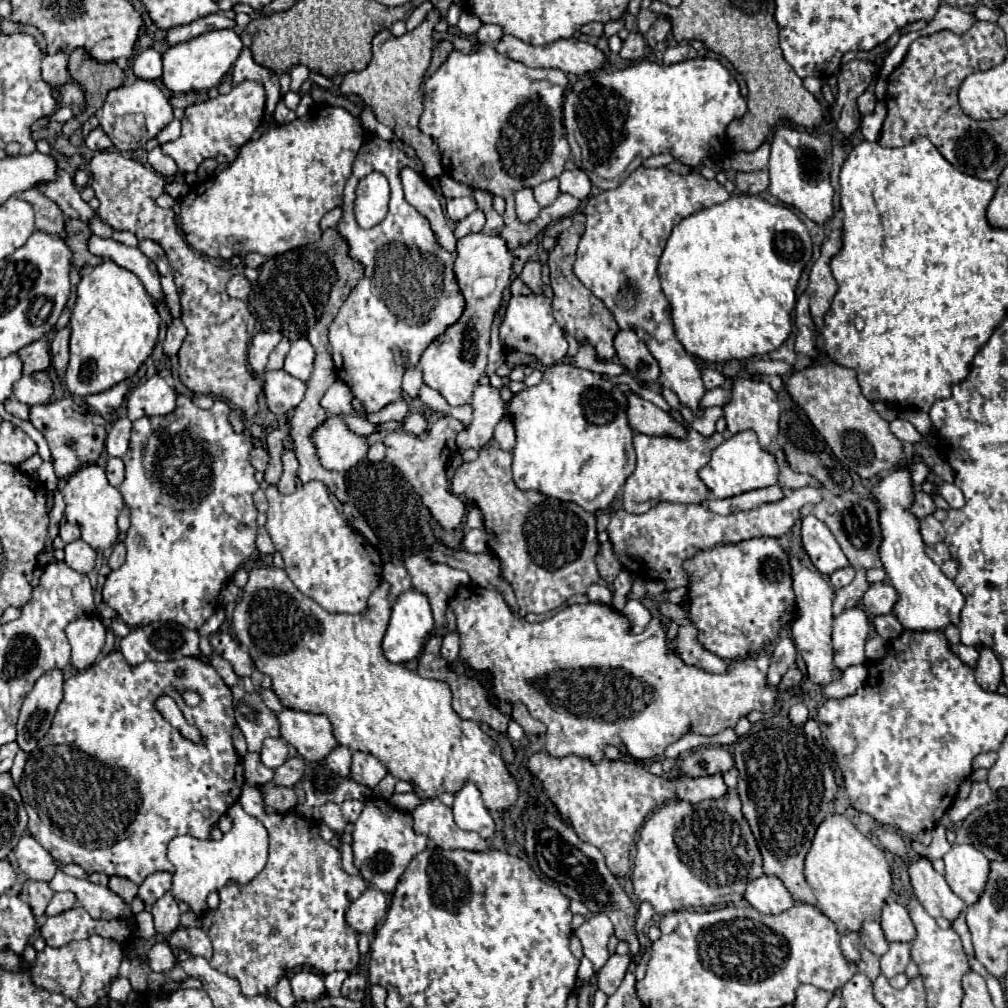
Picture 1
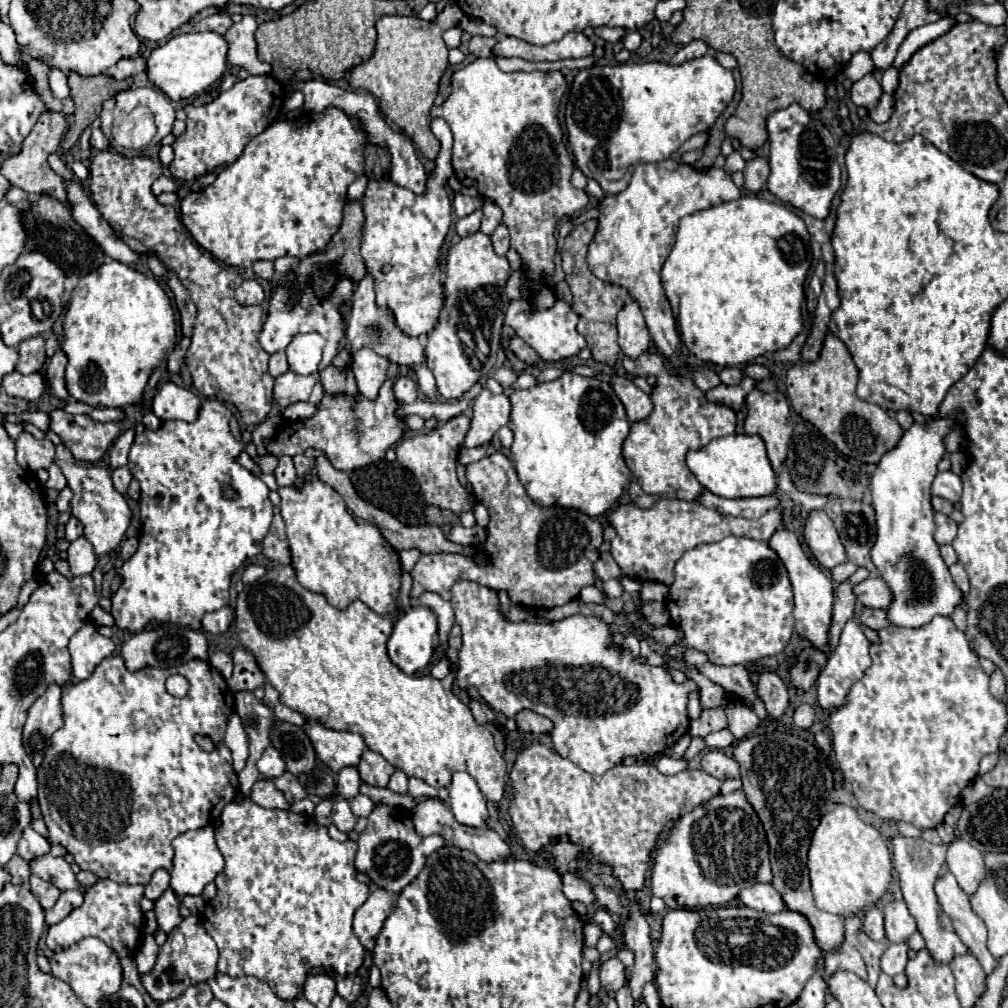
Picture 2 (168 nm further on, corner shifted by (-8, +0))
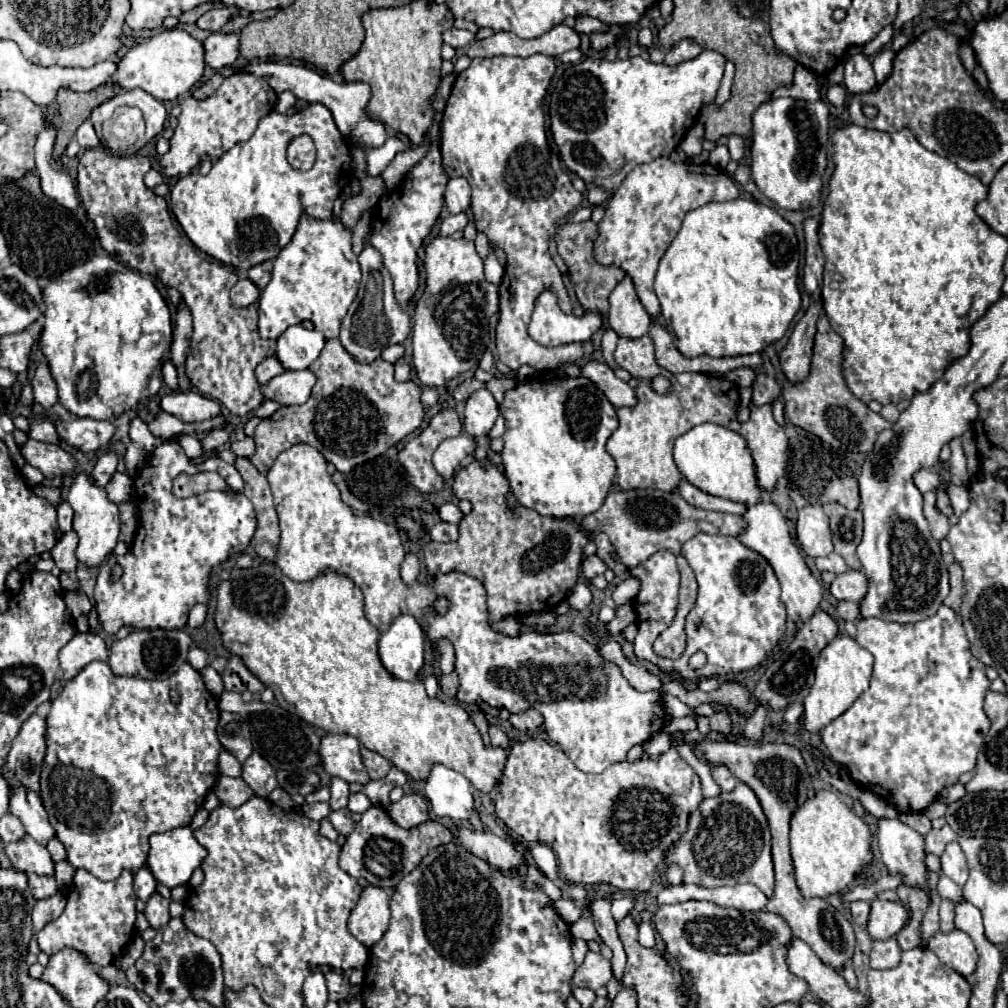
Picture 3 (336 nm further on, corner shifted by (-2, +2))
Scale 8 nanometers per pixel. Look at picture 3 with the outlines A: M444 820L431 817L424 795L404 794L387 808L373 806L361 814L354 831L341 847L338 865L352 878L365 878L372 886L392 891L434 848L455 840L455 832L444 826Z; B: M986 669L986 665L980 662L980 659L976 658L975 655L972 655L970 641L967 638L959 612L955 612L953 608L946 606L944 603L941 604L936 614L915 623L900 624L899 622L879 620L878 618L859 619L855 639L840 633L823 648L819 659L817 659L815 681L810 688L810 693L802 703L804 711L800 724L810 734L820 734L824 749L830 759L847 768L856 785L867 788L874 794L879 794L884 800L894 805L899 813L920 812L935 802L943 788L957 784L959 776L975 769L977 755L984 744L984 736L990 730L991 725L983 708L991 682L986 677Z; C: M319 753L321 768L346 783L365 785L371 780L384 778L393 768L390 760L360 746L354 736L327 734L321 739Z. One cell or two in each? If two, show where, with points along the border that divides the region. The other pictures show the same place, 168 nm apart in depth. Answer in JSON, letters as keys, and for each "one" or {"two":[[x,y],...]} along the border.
{"A":{"two":[[385,808],[387,815],[395,823],[405,828],[409,828],[431,817]]},"B":{"two":[[855,638],[872,656],[872,671],[868,687],[842,713],[830,721],[820,733]]},"C":{"two":[[360,746],[358,749],[361,760],[371,779]]}}

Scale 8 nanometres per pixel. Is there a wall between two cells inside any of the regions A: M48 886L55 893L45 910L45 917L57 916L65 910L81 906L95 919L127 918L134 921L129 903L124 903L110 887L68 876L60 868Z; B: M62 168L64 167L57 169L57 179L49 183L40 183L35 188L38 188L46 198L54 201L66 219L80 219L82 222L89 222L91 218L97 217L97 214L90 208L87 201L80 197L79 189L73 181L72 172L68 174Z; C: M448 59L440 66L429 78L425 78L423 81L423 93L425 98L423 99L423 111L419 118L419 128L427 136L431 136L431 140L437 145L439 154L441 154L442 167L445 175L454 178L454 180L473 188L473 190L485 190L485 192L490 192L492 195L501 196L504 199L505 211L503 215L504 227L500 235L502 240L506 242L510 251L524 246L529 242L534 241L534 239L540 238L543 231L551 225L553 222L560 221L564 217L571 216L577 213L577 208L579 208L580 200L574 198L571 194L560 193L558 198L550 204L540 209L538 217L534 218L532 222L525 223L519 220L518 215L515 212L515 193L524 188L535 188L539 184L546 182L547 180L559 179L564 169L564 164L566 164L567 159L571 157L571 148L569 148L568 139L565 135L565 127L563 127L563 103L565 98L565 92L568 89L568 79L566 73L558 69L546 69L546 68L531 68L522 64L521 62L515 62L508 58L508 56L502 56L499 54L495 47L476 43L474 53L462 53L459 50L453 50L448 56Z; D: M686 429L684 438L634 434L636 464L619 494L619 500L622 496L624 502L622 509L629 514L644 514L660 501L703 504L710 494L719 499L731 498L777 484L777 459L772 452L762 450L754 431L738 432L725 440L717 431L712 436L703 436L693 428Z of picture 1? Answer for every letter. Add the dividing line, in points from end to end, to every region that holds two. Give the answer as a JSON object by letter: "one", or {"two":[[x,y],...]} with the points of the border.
{"A":{"two":[[55,893],[58,891],[70,891],[80,905]]},"B":"one","C":"one","D":{"two":[[724,438],[709,454],[709,459],[697,472],[699,479],[710,493]]}}

